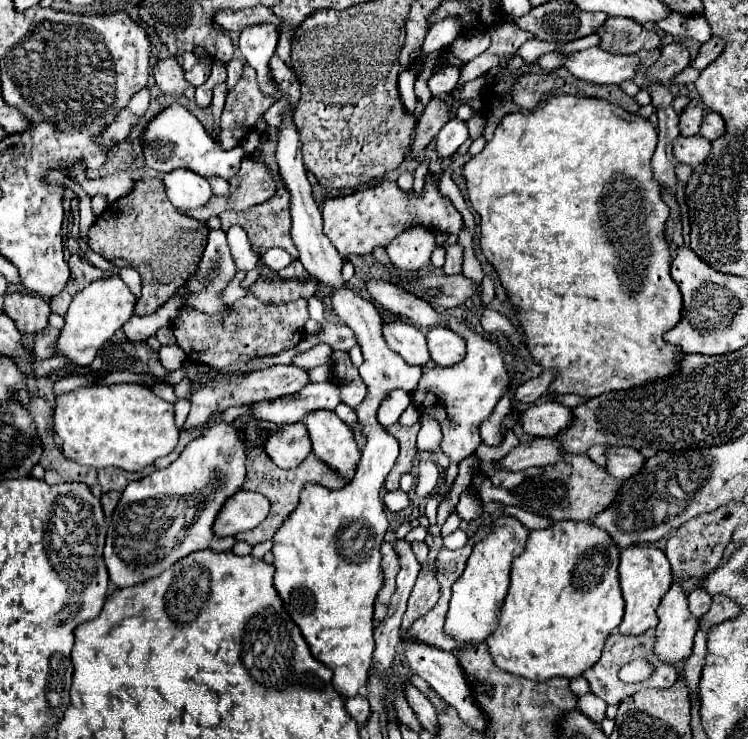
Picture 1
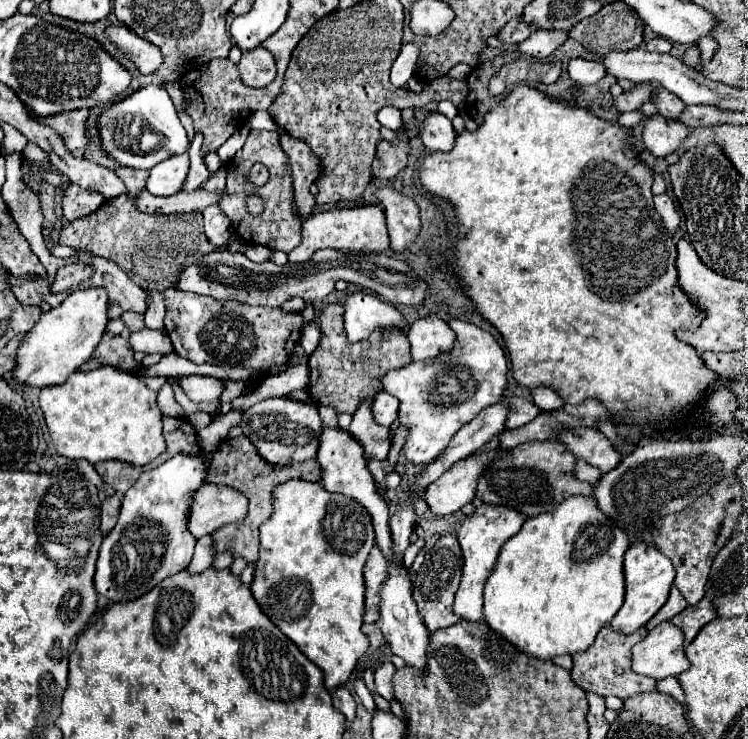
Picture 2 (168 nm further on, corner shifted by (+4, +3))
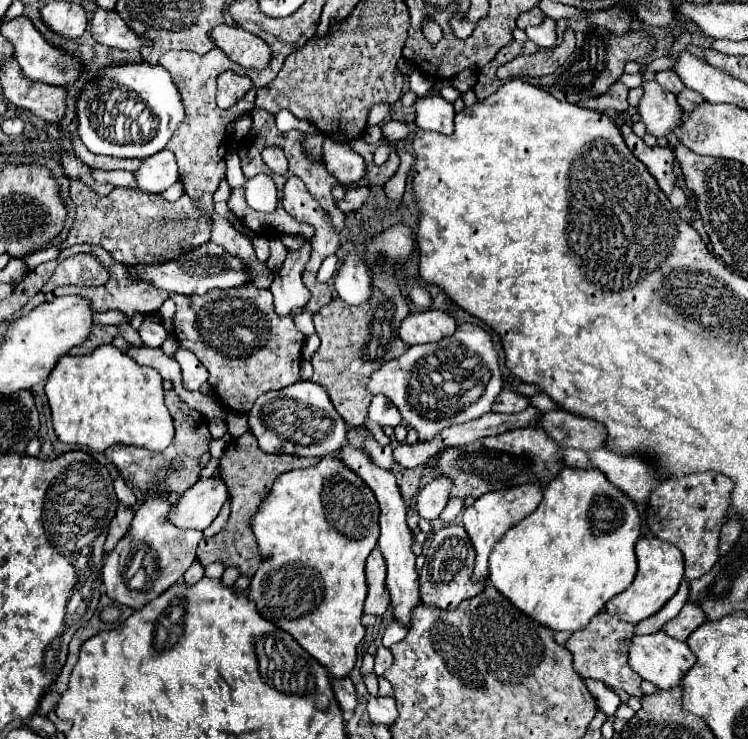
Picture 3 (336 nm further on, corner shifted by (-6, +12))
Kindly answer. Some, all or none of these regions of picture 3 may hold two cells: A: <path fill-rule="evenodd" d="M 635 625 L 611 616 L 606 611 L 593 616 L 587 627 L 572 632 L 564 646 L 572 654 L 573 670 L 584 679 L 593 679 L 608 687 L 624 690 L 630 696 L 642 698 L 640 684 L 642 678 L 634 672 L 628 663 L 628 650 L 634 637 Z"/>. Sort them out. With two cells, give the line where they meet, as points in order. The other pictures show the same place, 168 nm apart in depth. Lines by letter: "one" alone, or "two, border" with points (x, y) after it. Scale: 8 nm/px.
A: one

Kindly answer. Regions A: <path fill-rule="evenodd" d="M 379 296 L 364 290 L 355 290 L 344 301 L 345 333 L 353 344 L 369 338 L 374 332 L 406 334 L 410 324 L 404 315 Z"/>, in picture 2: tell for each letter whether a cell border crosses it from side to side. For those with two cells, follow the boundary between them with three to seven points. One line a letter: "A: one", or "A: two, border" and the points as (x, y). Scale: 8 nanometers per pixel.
A: one

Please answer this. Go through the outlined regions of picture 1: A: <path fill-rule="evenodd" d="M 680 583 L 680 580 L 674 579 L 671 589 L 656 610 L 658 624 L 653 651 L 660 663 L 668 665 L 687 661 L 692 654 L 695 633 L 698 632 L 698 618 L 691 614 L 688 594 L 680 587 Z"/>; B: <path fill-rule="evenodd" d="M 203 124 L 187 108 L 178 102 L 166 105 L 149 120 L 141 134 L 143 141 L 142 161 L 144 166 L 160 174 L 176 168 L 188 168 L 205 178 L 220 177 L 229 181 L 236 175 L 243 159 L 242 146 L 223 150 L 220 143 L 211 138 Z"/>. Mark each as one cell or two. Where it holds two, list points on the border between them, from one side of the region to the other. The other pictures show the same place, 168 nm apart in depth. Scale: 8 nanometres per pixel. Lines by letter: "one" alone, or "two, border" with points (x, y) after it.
A: one
B: one

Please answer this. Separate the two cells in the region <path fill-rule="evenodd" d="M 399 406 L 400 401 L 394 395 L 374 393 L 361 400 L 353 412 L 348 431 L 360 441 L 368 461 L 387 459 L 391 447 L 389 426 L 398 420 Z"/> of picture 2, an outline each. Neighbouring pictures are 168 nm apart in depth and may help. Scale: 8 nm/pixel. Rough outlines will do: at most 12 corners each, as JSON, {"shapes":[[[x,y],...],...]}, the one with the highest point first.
{"shapes":[[[387,392],[374,393],[372,413],[378,425],[398,420],[400,401]],[[374,396],[361,400],[348,431],[368,461],[387,459],[389,427],[374,421]]]}

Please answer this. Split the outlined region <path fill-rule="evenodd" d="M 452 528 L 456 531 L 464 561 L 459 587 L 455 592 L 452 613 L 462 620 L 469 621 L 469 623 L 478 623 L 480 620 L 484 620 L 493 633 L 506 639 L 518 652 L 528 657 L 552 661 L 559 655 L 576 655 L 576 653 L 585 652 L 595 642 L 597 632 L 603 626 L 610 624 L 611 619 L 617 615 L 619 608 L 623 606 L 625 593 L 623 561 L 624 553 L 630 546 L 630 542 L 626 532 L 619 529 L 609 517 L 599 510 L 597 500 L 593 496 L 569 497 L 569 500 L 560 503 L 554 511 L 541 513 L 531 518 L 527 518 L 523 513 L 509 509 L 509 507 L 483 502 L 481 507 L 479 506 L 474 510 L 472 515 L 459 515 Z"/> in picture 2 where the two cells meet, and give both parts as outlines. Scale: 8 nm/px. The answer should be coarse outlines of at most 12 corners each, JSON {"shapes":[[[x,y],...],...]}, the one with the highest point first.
{"shapes":[[[593,496],[527,518],[482,620],[518,652],[585,652],[630,542]],[[485,503],[452,525],[463,554],[452,613],[483,618],[484,588],[526,515]]]}

